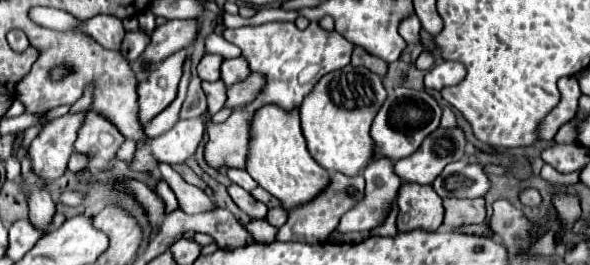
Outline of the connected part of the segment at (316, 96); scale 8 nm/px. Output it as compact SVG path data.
M349 64L345 68L325 74L313 86L313 92L309 92L309 96L305 96L305 100L301 104L301 130L307 140L307 148L309 148L311 156L329 172L343 172L347 176L361 174L367 168L367 164L373 162L373 152L371 152L373 144L371 144L369 130L371 130L373 116L381 108L385 98L387 98L387 92L383 88L381 78L375 72L369 72L361 66Z

